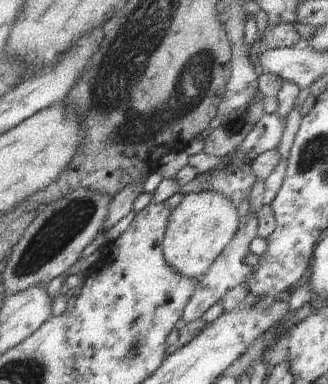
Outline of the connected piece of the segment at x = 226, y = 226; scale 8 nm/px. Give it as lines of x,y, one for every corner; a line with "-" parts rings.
191,192
184,196
173,210
166,237
163,239
167,262
189,278
202,278
209,272
213,262
230,246
239,230
240,217
237,206
221,192

